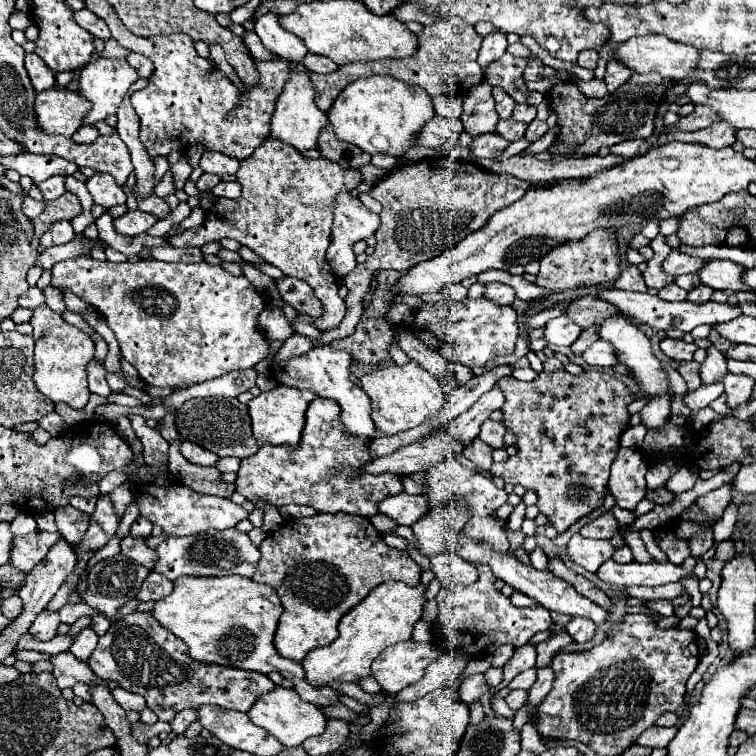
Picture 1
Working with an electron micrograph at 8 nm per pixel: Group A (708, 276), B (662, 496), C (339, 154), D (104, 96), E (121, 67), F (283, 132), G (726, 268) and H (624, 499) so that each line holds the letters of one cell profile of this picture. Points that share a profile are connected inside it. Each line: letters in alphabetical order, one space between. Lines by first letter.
A G
B
C
D E
F
H

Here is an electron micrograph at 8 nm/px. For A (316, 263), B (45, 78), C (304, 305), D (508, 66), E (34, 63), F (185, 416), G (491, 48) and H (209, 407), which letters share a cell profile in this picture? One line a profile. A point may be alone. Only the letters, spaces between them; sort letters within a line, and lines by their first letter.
A
B E
C
D
F H
G

